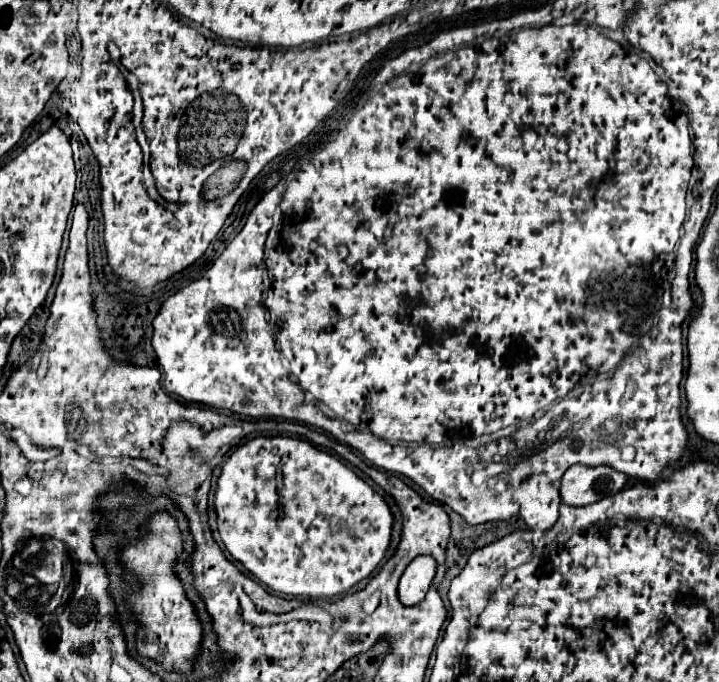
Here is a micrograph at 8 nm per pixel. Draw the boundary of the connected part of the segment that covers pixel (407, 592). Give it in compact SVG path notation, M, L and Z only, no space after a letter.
M419 555L415 557L401 581L399 581L399 599L403 605L415 605L419 601L425 599L425 593L435 577L435 571L437 571L437 561L431 559L431 555Z

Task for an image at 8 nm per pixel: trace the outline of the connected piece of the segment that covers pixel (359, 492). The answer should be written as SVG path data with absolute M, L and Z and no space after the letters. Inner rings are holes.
M255 437L255 439L251 439L243 445L239 445L221 469L221 477L217 481L217 493L215 493L215 511L217 511L217 529L221 533L225 549L239 563L243 563L261 583L265 583L273 591L279 591L279 593L285 593L285 595L295 595L295 597L305 595L305 597L329 599L329 597L345 595L353 585L357 585L359 581L369 577L371 571L381 563L381 559L387 553L387 547L389 547L389 541L391 541L391 529L393 529L393 515L389 511L389 505L383 501L383 497L377 491L373 491L373 487L369 487L363 479L359 479L339 459L319 451L309 441L293 439L293 437ZM283 455L287 455L287 463L283 467L283 489L281 489L281 493L277 493L275 475L277 475L277 465L279 465Z

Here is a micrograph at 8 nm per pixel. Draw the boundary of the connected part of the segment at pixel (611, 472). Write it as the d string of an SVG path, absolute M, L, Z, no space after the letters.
M573 465L561 477L561 501L565 505L589 505L603 497L615 495L627 483L627 475L613 467Z

